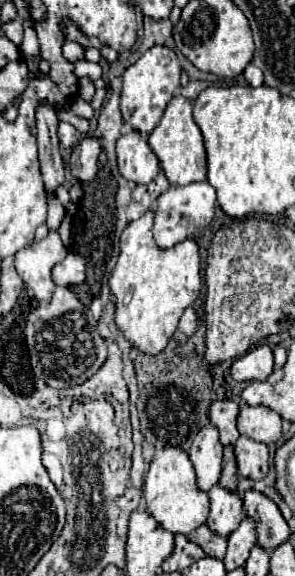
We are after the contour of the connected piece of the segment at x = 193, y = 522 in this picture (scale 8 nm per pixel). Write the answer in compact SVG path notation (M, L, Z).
M166 446L160 452L156 452L150 470L146 474L144 484L144 500L146 510L158 520L158 524L172 534L190 534L198 526L202 526L210 512L210 500L208 492L200 490L196 484L196 472L188 458L188 452L176 446Z

